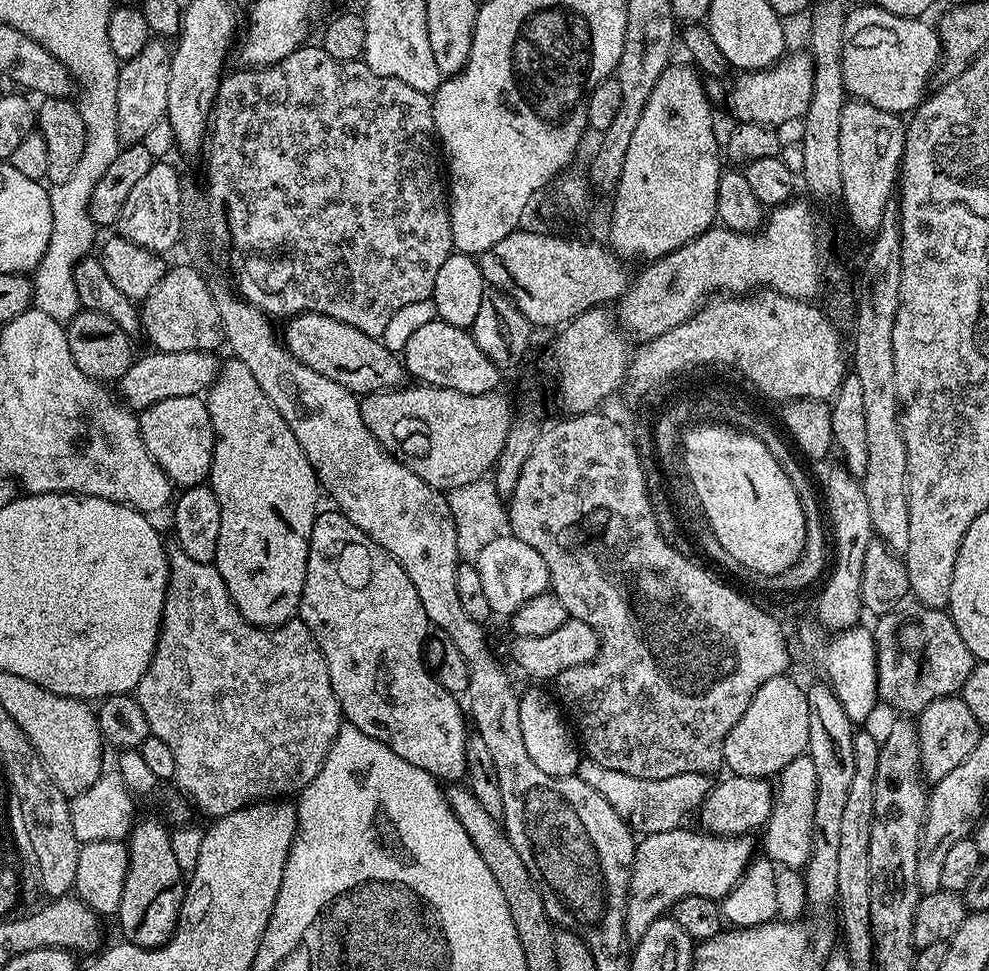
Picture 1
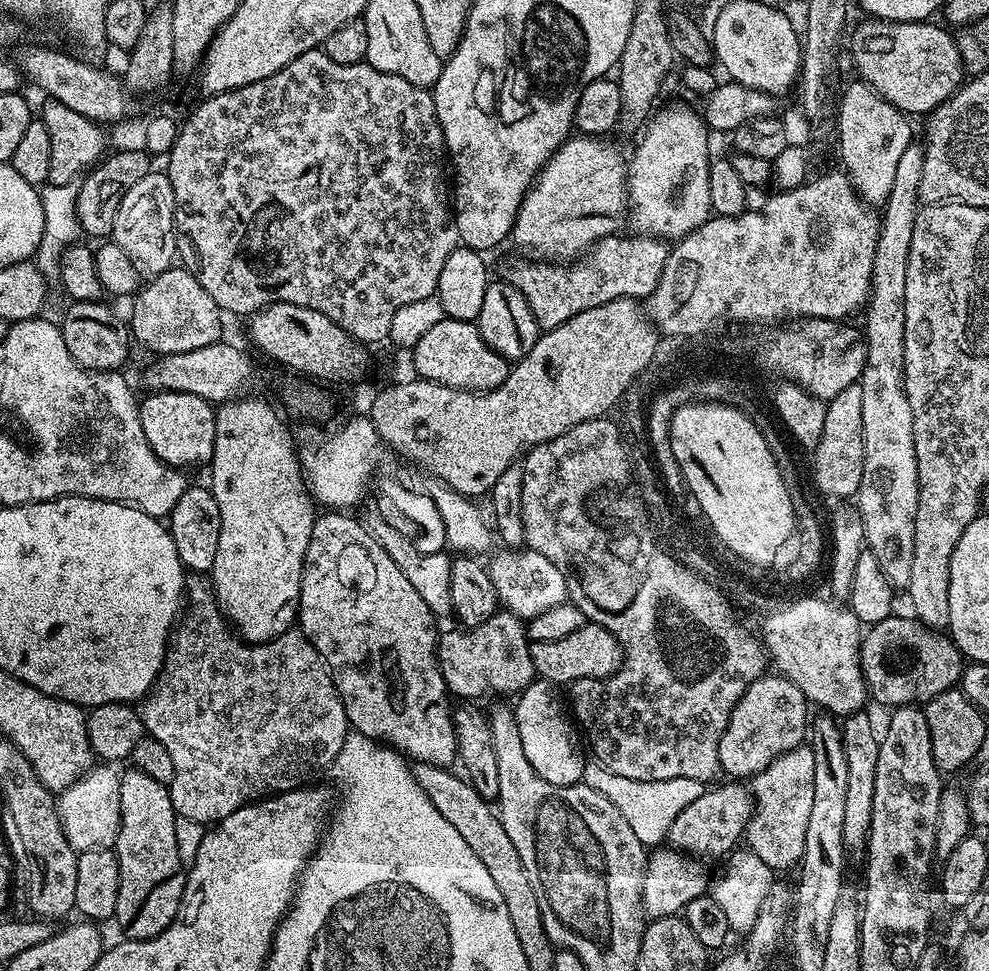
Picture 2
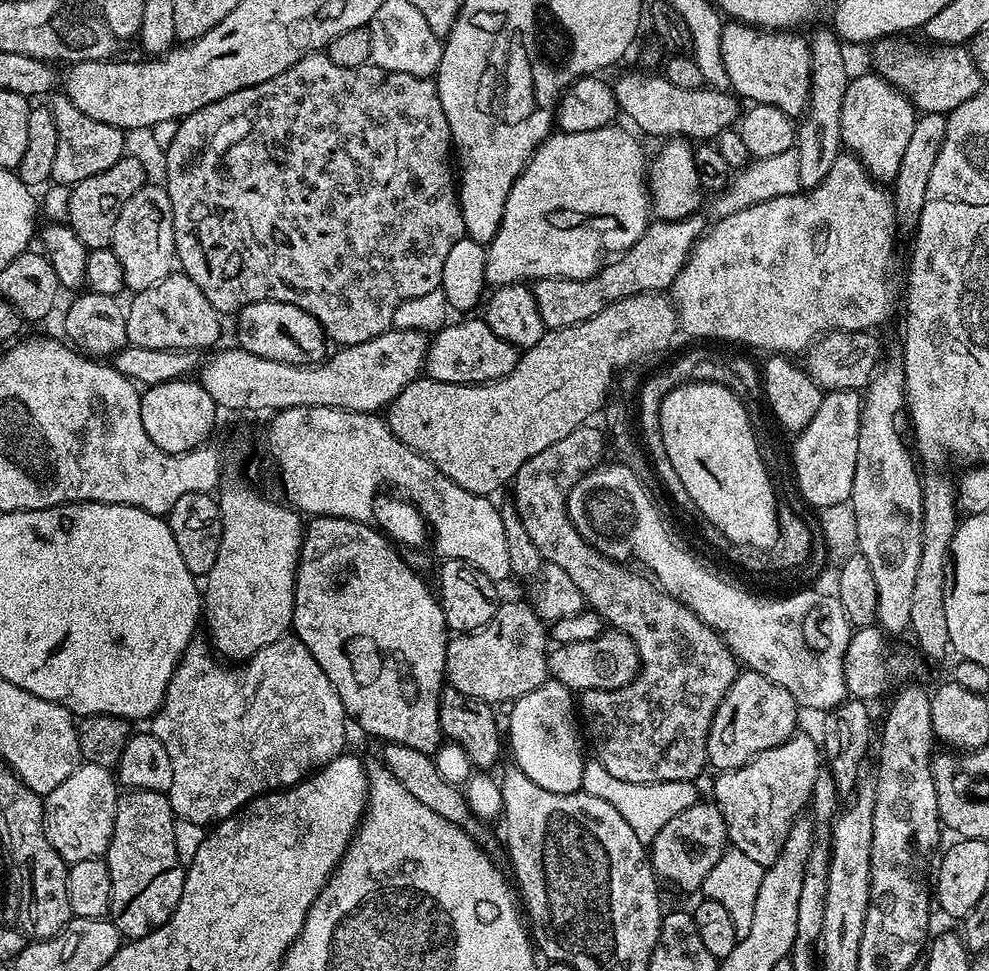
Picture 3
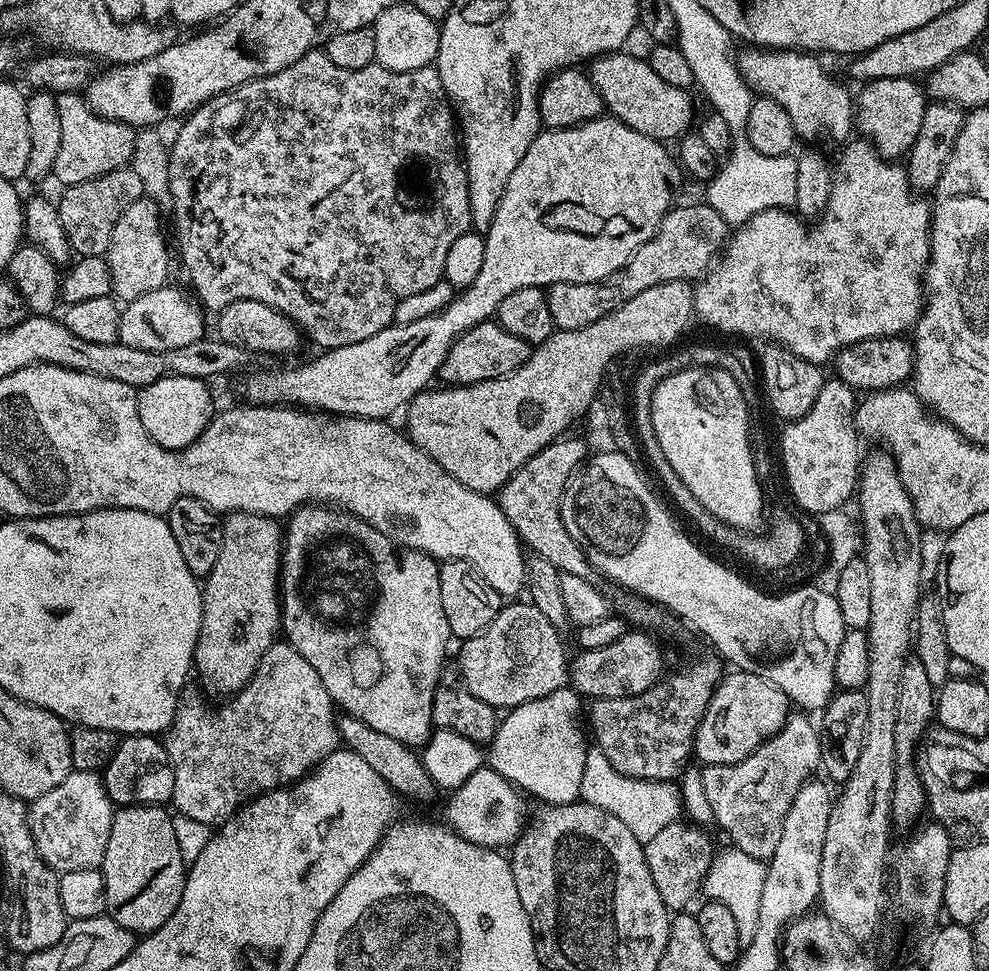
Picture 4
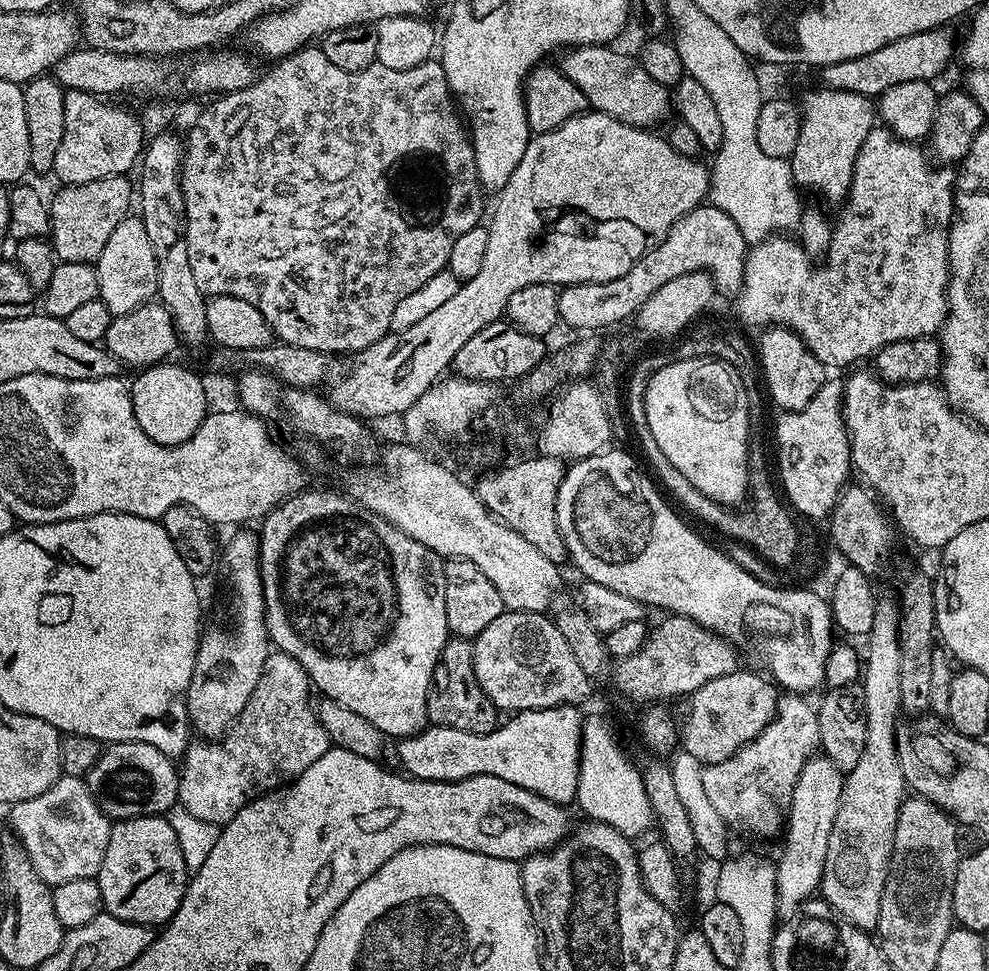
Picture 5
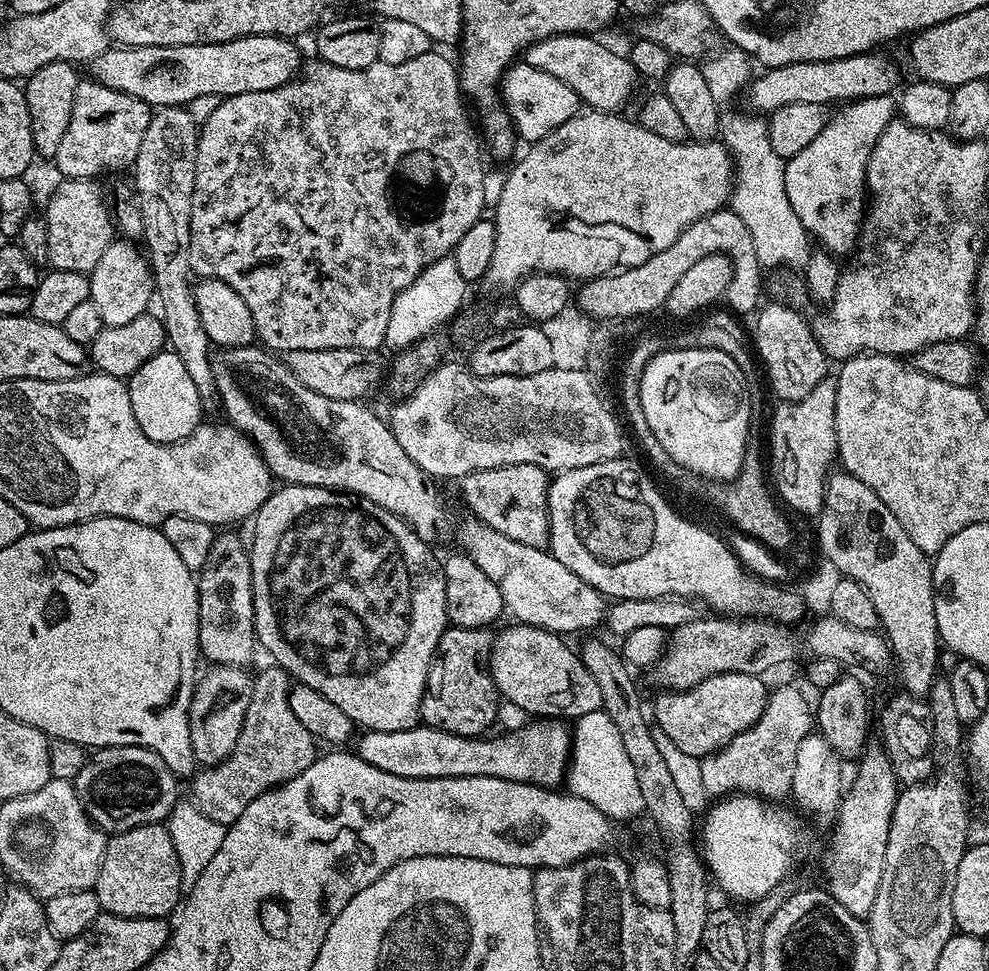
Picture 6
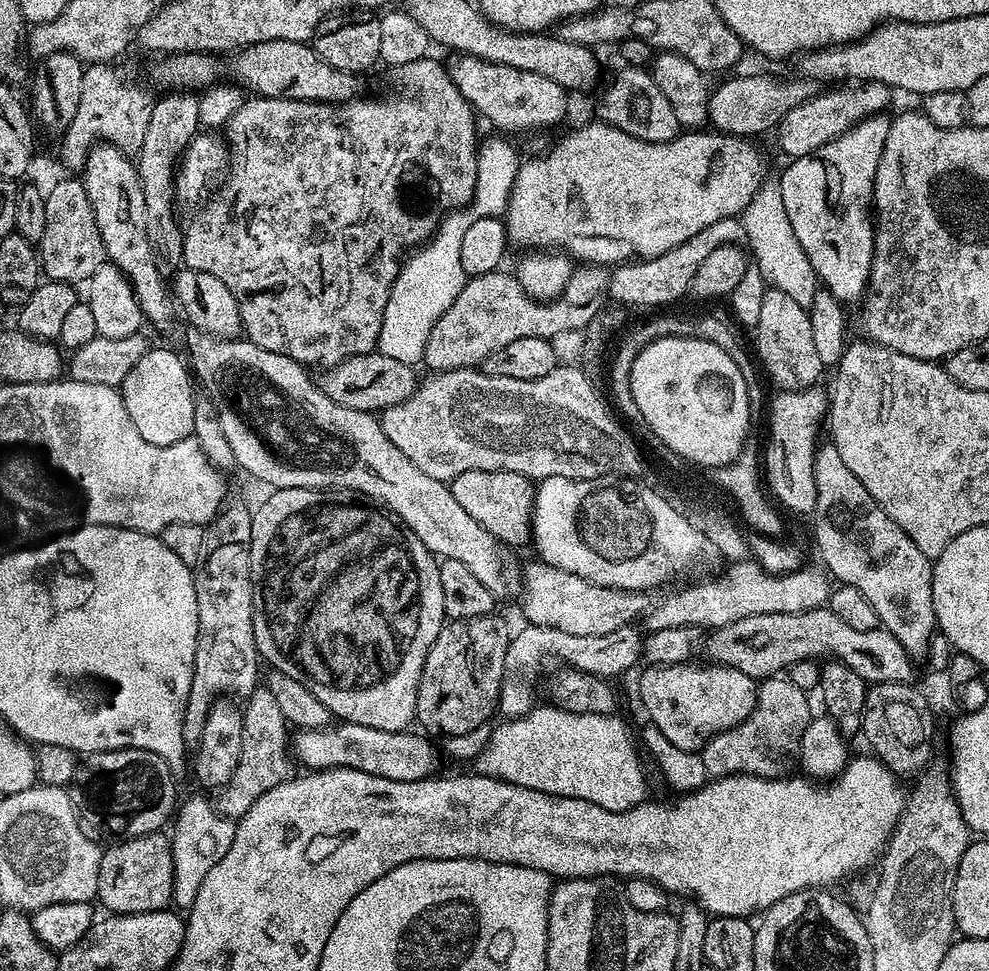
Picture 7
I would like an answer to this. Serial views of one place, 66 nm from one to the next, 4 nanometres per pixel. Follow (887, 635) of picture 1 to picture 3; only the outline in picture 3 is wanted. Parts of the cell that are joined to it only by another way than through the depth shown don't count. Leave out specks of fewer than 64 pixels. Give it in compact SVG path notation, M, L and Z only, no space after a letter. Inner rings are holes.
M876 626L857 628L849 635L844 655L844 677L849 697L873 702L879 696L887 697L893 690L907 685L915 677L912 675L919 670L922 663L919 651L912 646L907 648L904 644L888 644L887 639L889 637Z

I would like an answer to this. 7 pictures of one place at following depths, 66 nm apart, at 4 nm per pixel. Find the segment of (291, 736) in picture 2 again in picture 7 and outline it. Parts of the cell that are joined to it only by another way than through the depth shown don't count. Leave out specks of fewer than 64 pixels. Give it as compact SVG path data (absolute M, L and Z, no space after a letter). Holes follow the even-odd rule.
M266 686L257 687L256 691L247 697L245 704L248 705L243 705L242 708L244 737L240 743L242 754L238 758L238 766L234 770L234 774L230 774L230 782L226 782L214 796L216 811L235 821L244 816L246 810L250 810L250 806L254 806L254 802L258 802L258 798L262 798L262 794L266 794L266 790L274 790L274 786L292 779L294 775L294 769L292 769L294 760L290 755L290 725L282 718L282 710L278 710L278 702L274 700L274 694L270 694L270 690Z

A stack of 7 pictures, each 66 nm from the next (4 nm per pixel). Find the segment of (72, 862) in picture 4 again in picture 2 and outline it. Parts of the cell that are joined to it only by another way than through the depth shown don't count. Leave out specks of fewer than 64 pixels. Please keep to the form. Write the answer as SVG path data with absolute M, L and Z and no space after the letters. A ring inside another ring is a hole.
M93 766L78 782L59 793L56 813L60 815L62 834L77 854L86 850L109 850L116 847L116 835L120 829L120 772L112 766Z

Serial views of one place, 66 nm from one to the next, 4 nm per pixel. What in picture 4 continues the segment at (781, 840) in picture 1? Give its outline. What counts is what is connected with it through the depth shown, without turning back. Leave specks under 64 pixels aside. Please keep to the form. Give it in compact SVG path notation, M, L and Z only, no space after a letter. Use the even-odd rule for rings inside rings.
M789 715L787 722L768 740L763 740L742 762L733 764L710 764L701 771L702 785L705 786L707 801L713 811L715 827L720 827L729 836L731 847L767 862L782 838L782 822L786 822L786 810L794 802L794 794L807 784L812 771L820 768L820 733L817 725L807 720L807 715Z

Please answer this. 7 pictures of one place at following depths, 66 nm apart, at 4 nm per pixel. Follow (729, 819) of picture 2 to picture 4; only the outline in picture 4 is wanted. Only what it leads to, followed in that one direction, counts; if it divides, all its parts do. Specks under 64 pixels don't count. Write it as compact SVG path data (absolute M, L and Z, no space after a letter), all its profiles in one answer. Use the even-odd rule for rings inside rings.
M677 822L666 826L666 830L654 834L654 838L644 844L644 857L646 866L650 868L650 878L654 878L654 887L658 889L658 895L669 913L685 911L689 907L688 903L695 898L696 892L698 896L701 891L704 876L710 870L714 855L712 840L704 832L707 831L703 827Z

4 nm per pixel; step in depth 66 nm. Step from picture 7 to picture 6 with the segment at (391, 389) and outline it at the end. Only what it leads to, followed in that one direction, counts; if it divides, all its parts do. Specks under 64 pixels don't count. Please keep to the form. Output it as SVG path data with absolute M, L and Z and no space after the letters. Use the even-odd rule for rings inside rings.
M335 348L334 350L290 350L283 353L284 365L314 394L322 394L322 398L334 398L335 400L358 400L363 401L364 396L368 396L376 388L376 383L381 383L382 377L386 372L386 360L380 357L381 353L376 350L365 350L363 348Z

